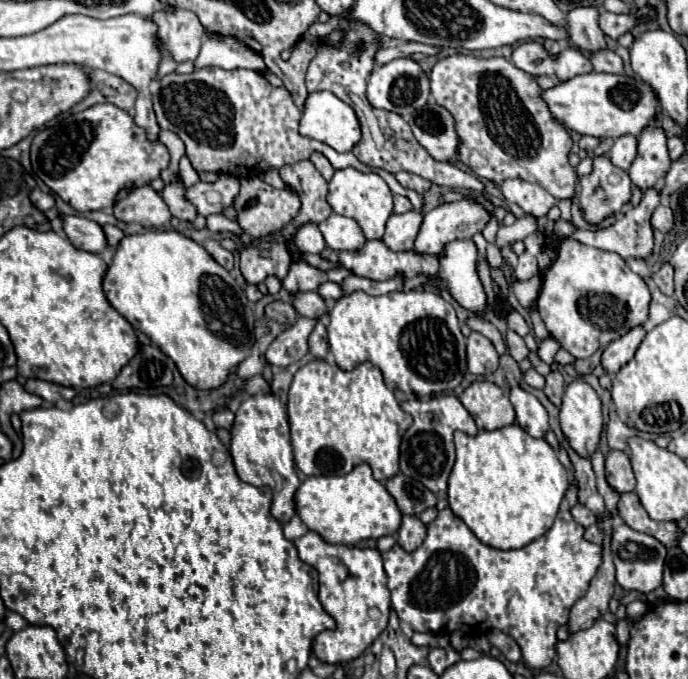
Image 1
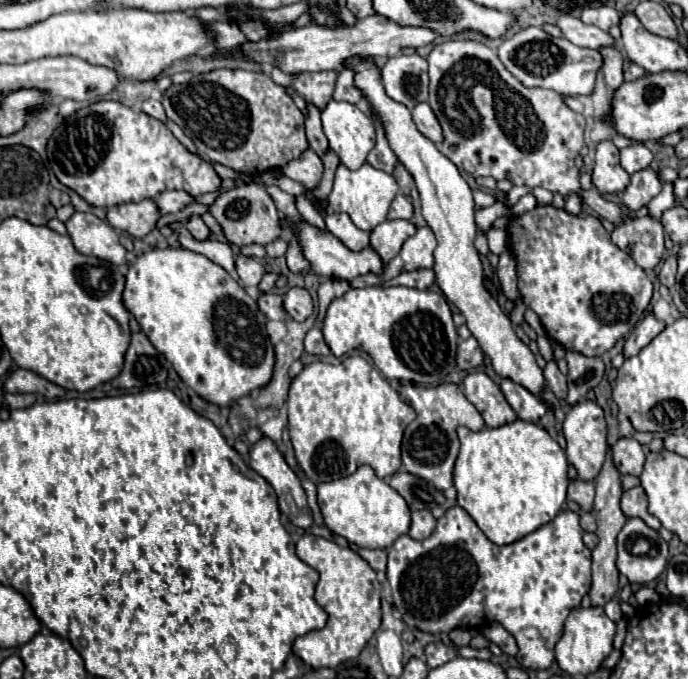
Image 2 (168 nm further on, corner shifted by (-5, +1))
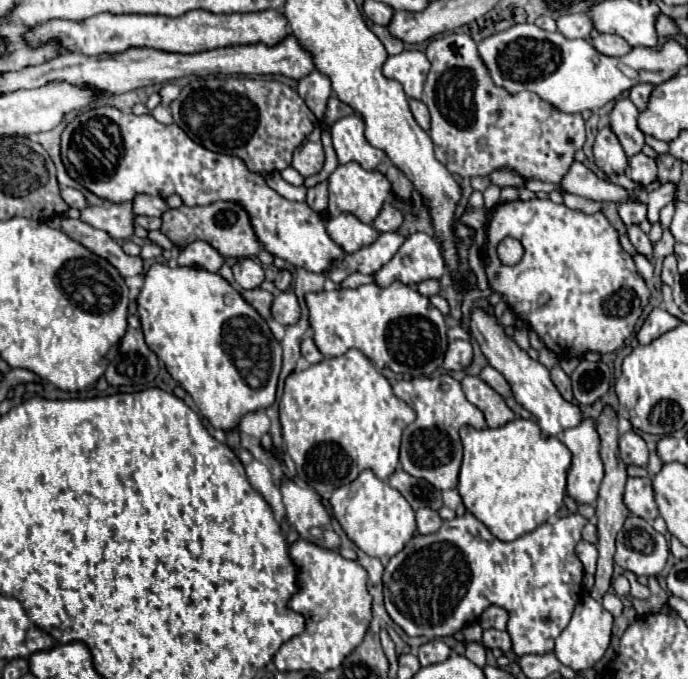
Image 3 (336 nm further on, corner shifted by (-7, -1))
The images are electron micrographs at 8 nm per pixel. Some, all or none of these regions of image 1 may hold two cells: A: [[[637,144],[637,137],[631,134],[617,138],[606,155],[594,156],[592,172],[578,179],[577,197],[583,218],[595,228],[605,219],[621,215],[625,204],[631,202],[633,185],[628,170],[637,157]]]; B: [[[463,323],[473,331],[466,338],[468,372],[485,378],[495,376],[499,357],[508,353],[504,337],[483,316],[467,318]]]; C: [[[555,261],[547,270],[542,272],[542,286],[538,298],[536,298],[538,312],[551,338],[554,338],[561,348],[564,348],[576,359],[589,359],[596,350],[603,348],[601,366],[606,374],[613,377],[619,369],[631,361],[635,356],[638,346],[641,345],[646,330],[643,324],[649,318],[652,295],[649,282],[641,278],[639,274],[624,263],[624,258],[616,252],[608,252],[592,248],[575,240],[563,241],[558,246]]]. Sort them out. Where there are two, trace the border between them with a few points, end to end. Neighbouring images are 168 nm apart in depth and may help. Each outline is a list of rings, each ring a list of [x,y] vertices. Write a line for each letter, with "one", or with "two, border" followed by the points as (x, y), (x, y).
A: two, border (607, 154), (607, 157), (616, 166), (627, 171)
B: two, border (473, 331), (477, 330), (482, 333), (492, 343), (499, 356)
C: two, border (642, 327), (640, 325), (633, 327), (614, 339), (604, 349)

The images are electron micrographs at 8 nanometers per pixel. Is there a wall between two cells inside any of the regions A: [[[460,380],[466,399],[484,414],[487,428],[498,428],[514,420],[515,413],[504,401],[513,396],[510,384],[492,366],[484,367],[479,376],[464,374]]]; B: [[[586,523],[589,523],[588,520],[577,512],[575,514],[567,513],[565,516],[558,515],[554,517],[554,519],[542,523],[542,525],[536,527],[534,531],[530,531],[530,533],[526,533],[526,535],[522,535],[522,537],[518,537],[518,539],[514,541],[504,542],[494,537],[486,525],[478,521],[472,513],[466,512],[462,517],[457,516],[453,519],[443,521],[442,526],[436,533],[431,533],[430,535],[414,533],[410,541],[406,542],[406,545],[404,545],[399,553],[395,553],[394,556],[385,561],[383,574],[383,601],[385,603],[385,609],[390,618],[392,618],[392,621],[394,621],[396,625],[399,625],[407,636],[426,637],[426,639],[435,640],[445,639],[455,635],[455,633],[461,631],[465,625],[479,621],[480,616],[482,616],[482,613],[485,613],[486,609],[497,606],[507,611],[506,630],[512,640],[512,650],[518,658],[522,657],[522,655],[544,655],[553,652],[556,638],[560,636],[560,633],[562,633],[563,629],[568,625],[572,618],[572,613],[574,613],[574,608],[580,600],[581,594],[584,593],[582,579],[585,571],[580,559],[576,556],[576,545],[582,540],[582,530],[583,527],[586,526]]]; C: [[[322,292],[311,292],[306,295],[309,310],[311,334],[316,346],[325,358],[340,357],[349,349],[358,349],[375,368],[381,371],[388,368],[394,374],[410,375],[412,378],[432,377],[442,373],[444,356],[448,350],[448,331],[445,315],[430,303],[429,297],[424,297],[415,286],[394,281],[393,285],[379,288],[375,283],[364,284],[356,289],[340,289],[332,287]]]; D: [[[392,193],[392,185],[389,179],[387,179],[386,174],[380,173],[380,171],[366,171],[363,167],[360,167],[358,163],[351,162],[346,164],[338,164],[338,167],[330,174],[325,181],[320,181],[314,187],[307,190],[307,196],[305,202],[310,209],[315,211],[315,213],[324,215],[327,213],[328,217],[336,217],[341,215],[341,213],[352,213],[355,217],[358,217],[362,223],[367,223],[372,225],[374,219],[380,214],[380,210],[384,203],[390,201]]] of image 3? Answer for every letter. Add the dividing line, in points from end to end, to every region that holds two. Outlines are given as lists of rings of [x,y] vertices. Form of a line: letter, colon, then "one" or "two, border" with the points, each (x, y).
A: two, border (479, 375), (491, 386), (504, 398)
B: one
C: one
D: two, border (327, 180), (328, 204), (326, 212)

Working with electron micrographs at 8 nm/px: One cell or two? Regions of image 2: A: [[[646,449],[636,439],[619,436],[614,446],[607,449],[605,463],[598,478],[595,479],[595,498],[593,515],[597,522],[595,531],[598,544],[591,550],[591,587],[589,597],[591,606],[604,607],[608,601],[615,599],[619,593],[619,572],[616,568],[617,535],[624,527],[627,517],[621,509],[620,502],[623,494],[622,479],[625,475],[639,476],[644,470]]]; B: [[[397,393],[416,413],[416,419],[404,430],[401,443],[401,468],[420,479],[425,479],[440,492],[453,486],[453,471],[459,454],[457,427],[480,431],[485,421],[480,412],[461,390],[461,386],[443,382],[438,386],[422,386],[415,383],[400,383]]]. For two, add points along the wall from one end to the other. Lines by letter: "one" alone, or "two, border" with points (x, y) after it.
A: two, border (610, 447), (612, 462), (623, 475)
B: one

